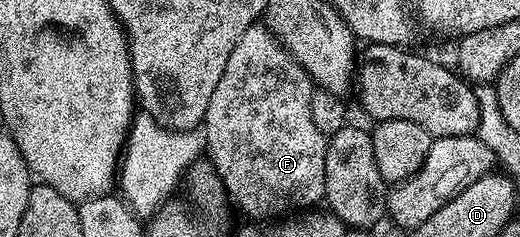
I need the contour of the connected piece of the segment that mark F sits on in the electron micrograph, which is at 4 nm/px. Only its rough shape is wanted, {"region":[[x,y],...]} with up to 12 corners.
{"region":[[248,27],[203,120],[245,215],[325,198],[315,84]]}

